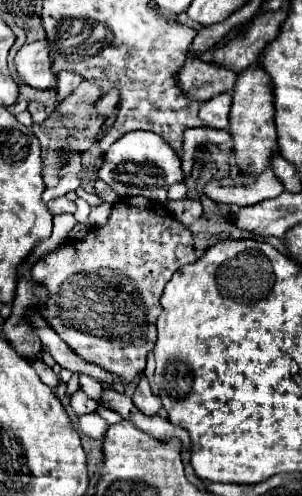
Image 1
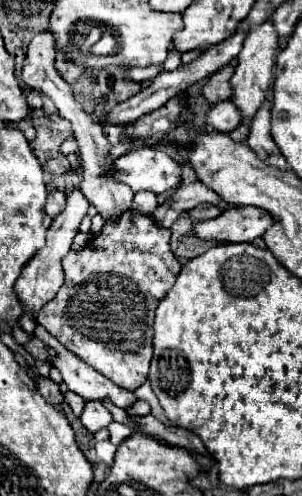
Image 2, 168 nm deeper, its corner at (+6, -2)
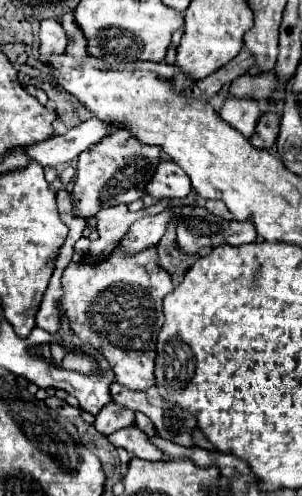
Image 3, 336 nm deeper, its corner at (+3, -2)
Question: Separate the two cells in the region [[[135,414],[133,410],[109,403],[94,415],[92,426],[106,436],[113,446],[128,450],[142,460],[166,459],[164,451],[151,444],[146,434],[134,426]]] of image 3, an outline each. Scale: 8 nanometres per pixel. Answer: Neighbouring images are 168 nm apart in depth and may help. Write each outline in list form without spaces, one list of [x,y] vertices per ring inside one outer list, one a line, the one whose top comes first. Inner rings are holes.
[[[109,403],[94,415],[92,426],[103,436],[109,436],[109,433],[134,425],[135,414],[133,410]]]
[[[131,425],[109,433],[109,436],[106,437],[113,446],[128,450],[132,455],[138,456],[142,460],[157,461],[167,458],[164,451],[151,444],[146,434],[137,426]]]

